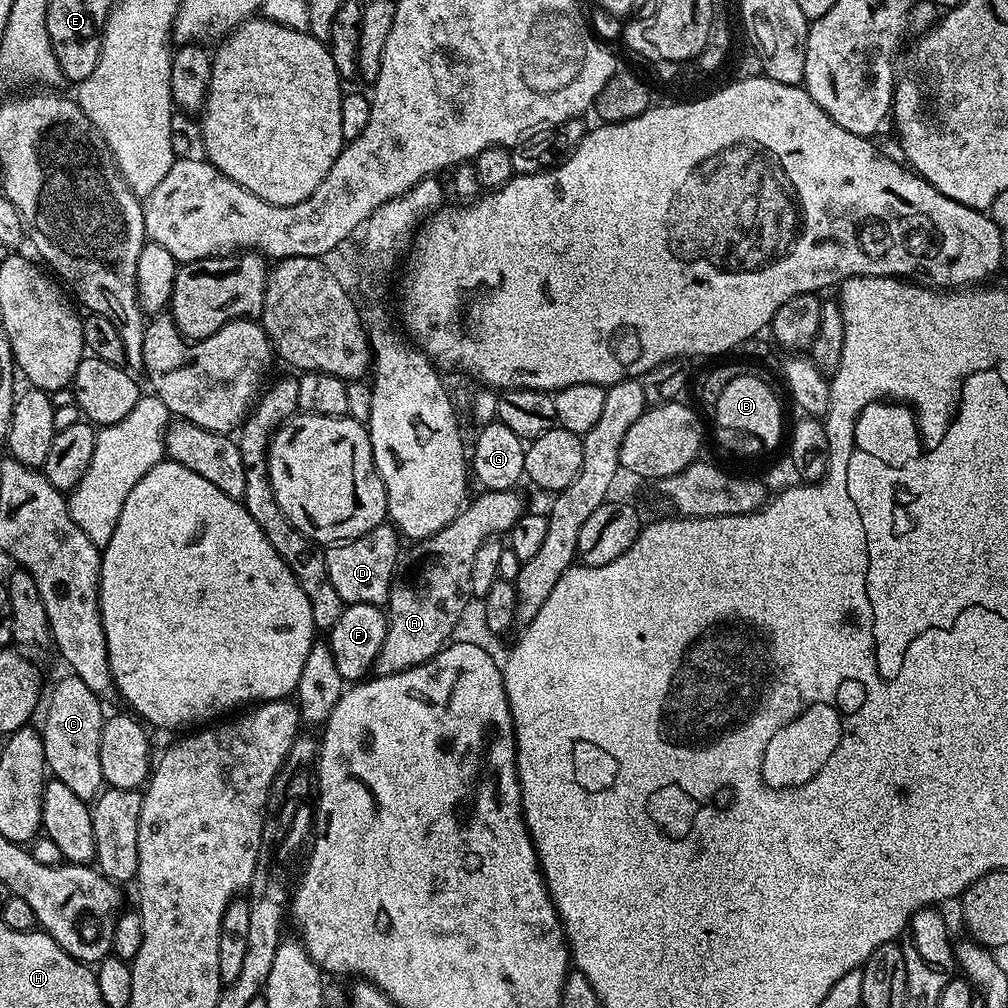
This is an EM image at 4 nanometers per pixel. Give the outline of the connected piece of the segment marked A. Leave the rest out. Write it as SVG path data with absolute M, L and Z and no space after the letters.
M516 490L481 491L481 496L477 500L469 499L442 530L415 541L409 552L407 549L408 569L393 579L386 601L388 629L386 642L382 642L382 650L378 650L375 675L389 676L425 664L453 639L452 631L473 599L470 570L474 566L474 554L478 554L478 546L482 546L484 540L507 534L516 519L524 515L526 505L518 493Z

